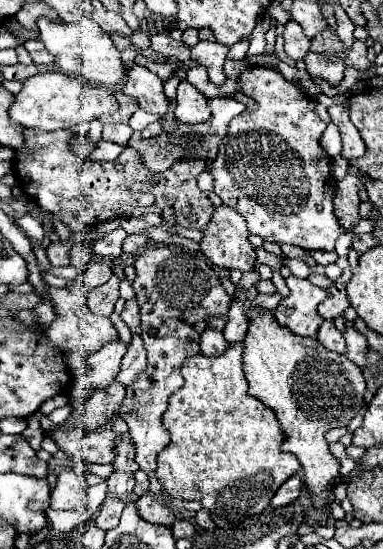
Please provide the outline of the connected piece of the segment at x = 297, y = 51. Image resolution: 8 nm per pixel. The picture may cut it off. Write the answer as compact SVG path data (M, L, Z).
M288 21L284 29L284 51L296 59L302 61L306 53L310 51L310 39L304 35L302 27L296 21Z

